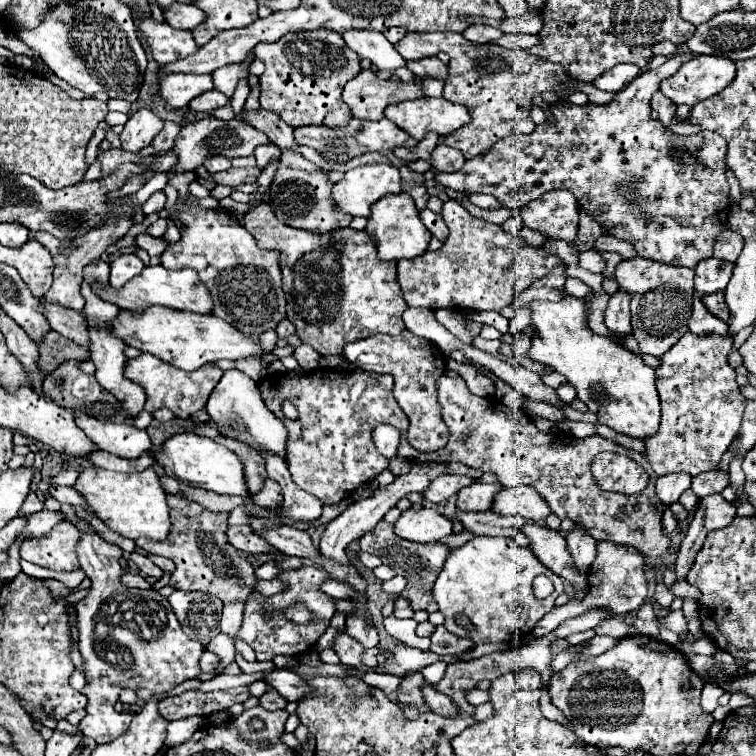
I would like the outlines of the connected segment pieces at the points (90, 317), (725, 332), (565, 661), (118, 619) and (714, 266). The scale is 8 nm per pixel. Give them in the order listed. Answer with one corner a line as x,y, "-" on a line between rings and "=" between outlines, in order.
97,258
95,262
91,262
89,266
85,266
85,272
83,272
83,282
81,282
81,294
85,298
85,308
83,308
83,316
85,320
89,322
89,332
91,332
91,360
95,362
97,366
97,372
95,372
95,378
97,382
107,388
117,400
123,402
123,410
129,412
129,416
137,416
141,410
143,410
143,404
145,404
145,392
139,384
127,380
123,376
123,370
125,370
125,364
127,364
127,356
125,356
125,348
127,344
117,338
111,330
111,324
113,320
119,316
119,308
115,304
109,304
105,302
97,292
95,292
95,284
99,284
101,288
107,288
109,286
109,268
111,264
103,258
=
699,298
693,300
693,316
689,320
689,330
693,334
719,334
729,338
729,326
723,320
717,320
=
572,645
568,648
561,651
552,661
552,666
555,672
558,672
565,668
568,664
570,664
573,661
573,658
571,656
571,652
575,652
575,648
577,648
578,645
=
61,504
61,512
69,520
77,520
87,526
87,532
81,532
77,542
79,564
91,578
91,590
87,598
75,604
79,652
85,660
87,678
87,688
83,694
89,698
87,716
79,722
79,730
95,742
103,744
121,736
131,724
131,716
119,714
113,708
119,700
121,688
147,688
155,690
157,694
169,694
185,680
193,680
201,674
199,658
205,652
205,646
185,636
181,622
169,608
169,600
165,596
121,584
123,570
119,566
119,558
123,550
117,544
109,544
91,532
89,522
79,518
71,504
=
719,258
701,260
695,268
695,290
699,294
713,294
725,290
733,274
733,264

